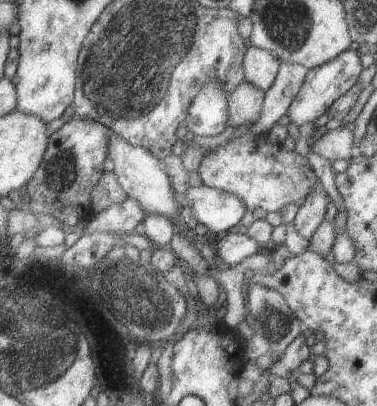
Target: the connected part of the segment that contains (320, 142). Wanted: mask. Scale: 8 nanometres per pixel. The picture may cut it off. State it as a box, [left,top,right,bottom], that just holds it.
[309,127,355,163]

